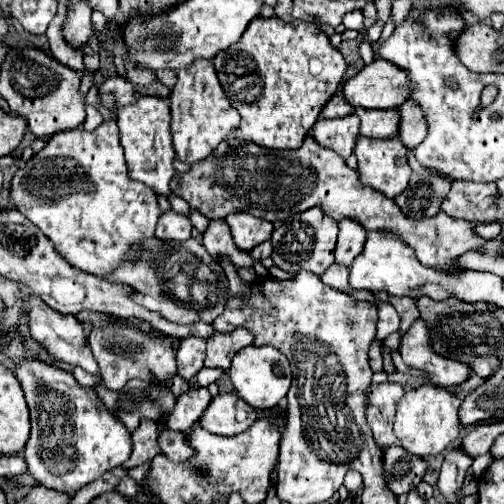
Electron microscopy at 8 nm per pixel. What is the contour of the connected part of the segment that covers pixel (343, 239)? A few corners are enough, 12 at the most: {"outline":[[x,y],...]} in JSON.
{"outline":[[340,220],[336,262],[350,266],[366,232],[356,220]]}

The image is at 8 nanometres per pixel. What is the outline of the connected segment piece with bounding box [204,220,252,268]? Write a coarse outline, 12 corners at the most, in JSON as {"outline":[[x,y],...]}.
{"outline":[[210,220],[204,248],[214,260],[226,254],[236,268],[252,266],[248,252],[240,252],[224,220]]}

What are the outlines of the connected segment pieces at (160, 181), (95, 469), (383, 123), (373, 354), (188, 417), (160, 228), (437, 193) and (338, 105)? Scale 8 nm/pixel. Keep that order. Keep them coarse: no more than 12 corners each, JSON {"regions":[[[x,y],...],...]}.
{"regions":[[[140,96],[118,112],[130,178],[170,194],[170,106]],[[16,362],[32,420],[24,460],[72,496],[130,458],[94,388]],[[356,108],[360,136],[388,140],[400,130],[396,110]],[[374,340],[370,348],[370,366],[382,370],[382,340]],[[190,386],[176,398],[168,416],[172,430],[188,432],[198,424],[212,396]],[[162,212],[156,224],[160,240],[184,242],[190,238],[188,216]],[[414,172],[414,182],[396,196],[402,212],[416,220],[436,216],[450,180]],[[336,94],[322,110],[322,118],[354,114],[354,106]]]}

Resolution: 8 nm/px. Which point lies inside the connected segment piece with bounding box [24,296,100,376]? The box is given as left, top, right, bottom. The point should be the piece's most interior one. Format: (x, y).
(63, 337)

